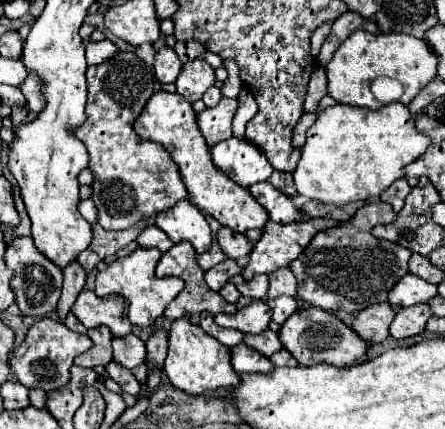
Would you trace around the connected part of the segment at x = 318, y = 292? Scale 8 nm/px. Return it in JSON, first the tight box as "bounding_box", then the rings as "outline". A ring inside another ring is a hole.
{"bounding_box":[290,204,412,312],"outline":[[[366,204],[342,226],[322,230],[304,248],[304,252],[290,264],[298,280],[298,296],[316,308],[336,312],[360,312],[376,302],[386,302],[394,284],[408,274],[408,260],[412,256],[400,244],[378,240],[372,236],[374,224],[390,224],[396,220],[396,212],[390,204]]]}

